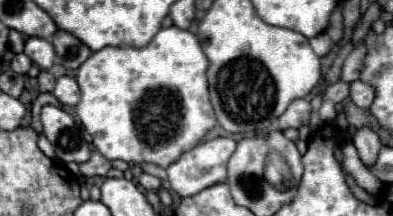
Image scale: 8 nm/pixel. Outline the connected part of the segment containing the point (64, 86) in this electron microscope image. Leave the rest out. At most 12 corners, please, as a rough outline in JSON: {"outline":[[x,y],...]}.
{"outline":[[74,77],[56,79],[52,95],[62,105],[76,105],[80,89]]}

